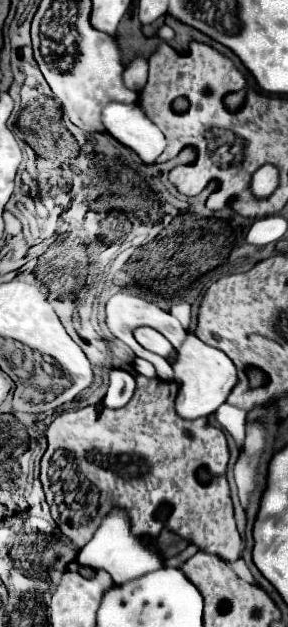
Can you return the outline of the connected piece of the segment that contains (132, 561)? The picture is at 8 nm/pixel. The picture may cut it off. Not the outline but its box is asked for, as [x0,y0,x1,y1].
[78,507,164,585]

